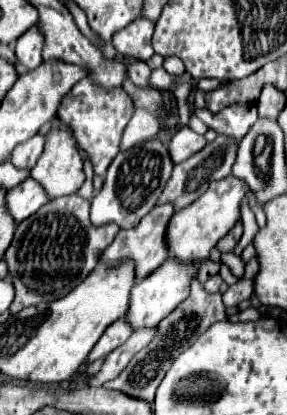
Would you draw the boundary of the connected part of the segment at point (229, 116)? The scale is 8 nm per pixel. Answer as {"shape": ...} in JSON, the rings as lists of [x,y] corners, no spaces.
{"shape":[[[232,104],[218,114],[212,114],[210,110],[194,110],[194,114],[216,134],[228,136],[236,142],[240,142],[258,120],[254,104]]]}

